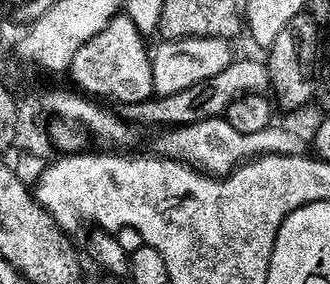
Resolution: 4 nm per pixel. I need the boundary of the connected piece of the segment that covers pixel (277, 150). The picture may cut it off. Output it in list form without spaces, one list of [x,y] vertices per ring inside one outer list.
[[[224,117],[206,119],[201,123],[190,123],[187,127],[169,130],[160,139],[159,154],[165,159],[178,159],[205,175],[227,177],[237,167],[266,155],[302,155],[306,151],[306,139],[288,127],[273,125],[260,133],[238,133]]]

